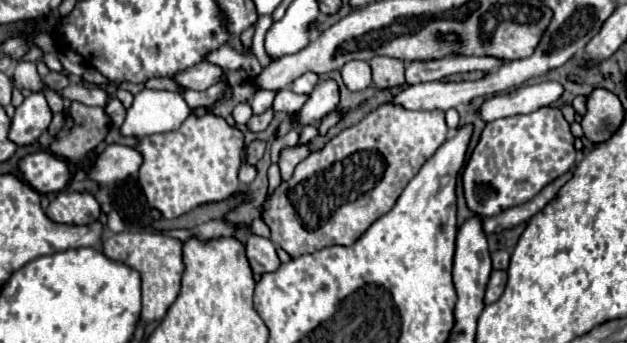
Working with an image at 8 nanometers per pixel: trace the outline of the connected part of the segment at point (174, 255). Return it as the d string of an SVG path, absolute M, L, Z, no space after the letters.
M120 232L104 240L102 252L118 262L128 264L142 276L142 322L162 320L180 294L180 280L184 272L182 262L182 240L148 234L148 232Z

